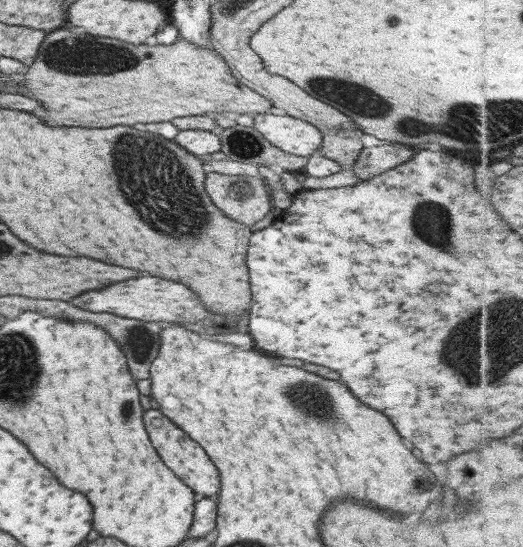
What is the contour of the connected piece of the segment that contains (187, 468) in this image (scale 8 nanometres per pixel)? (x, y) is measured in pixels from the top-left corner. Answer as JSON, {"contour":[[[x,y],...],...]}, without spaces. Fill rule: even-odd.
{"contour":[[[150,409],[144,413],[144,423],[146,423],[146,431],[150,435],[150,441],[152,441],[154,449],[158,451],[158,455],[162,457],[162,461],[176,473],[176,477],[180,477],[194,491],[197,501],[200,500],[200,497],[208,498],[220,491],[218,469],[208,459],[204,449],[200,449],[200,445],[196,445],[196,441],[192,441],[186,433],[182,433],[172,421],[168,421],[168,417],[164,417],[156,409]]]}

